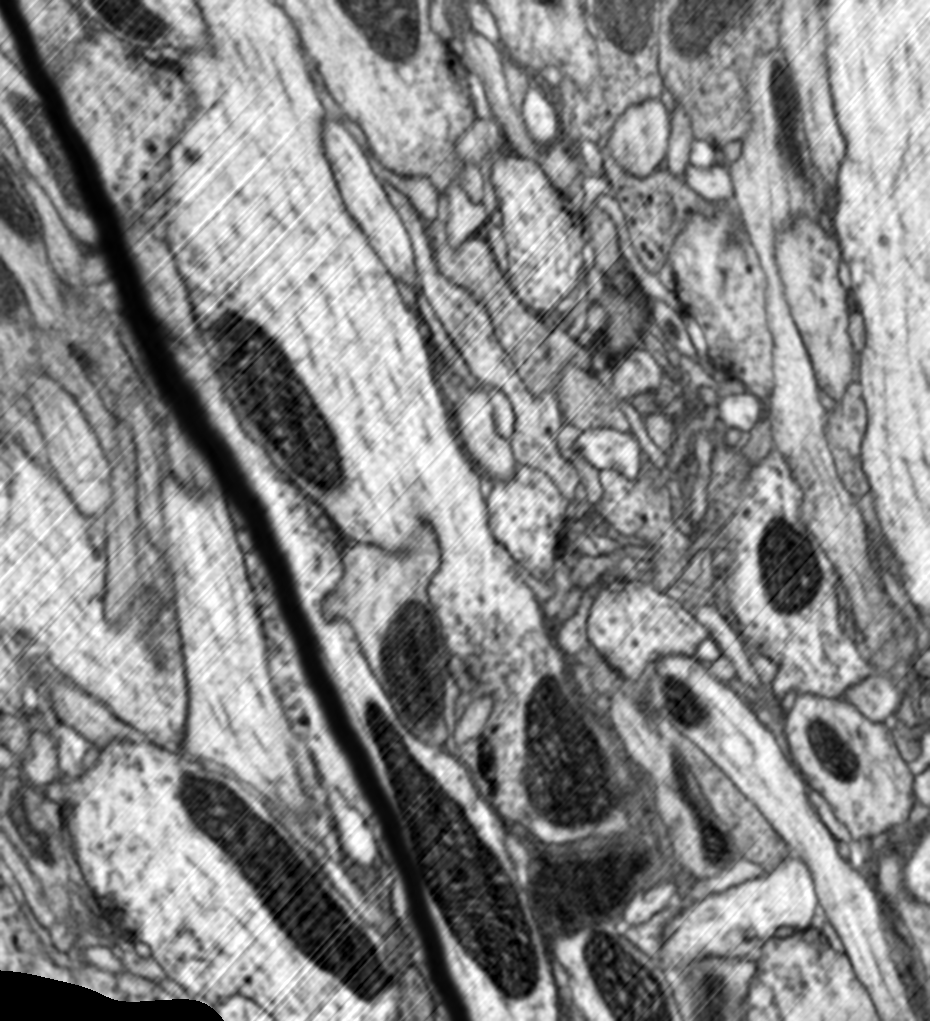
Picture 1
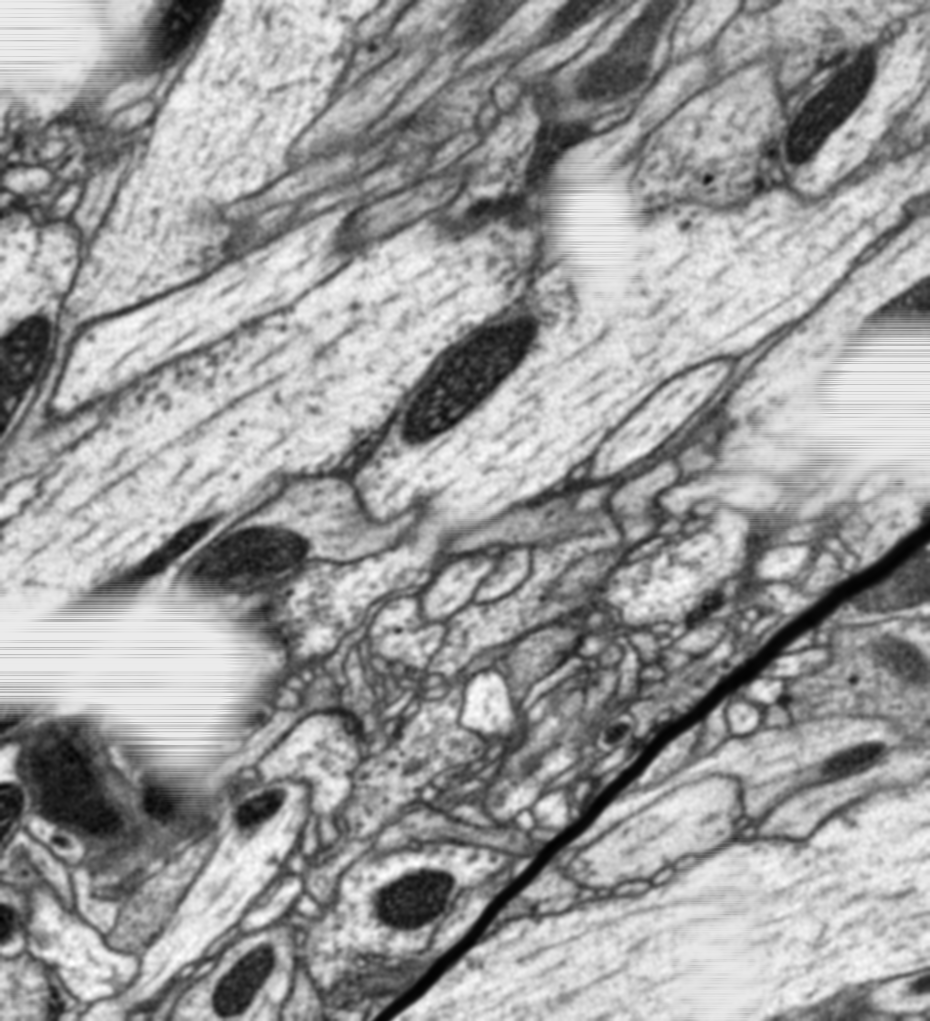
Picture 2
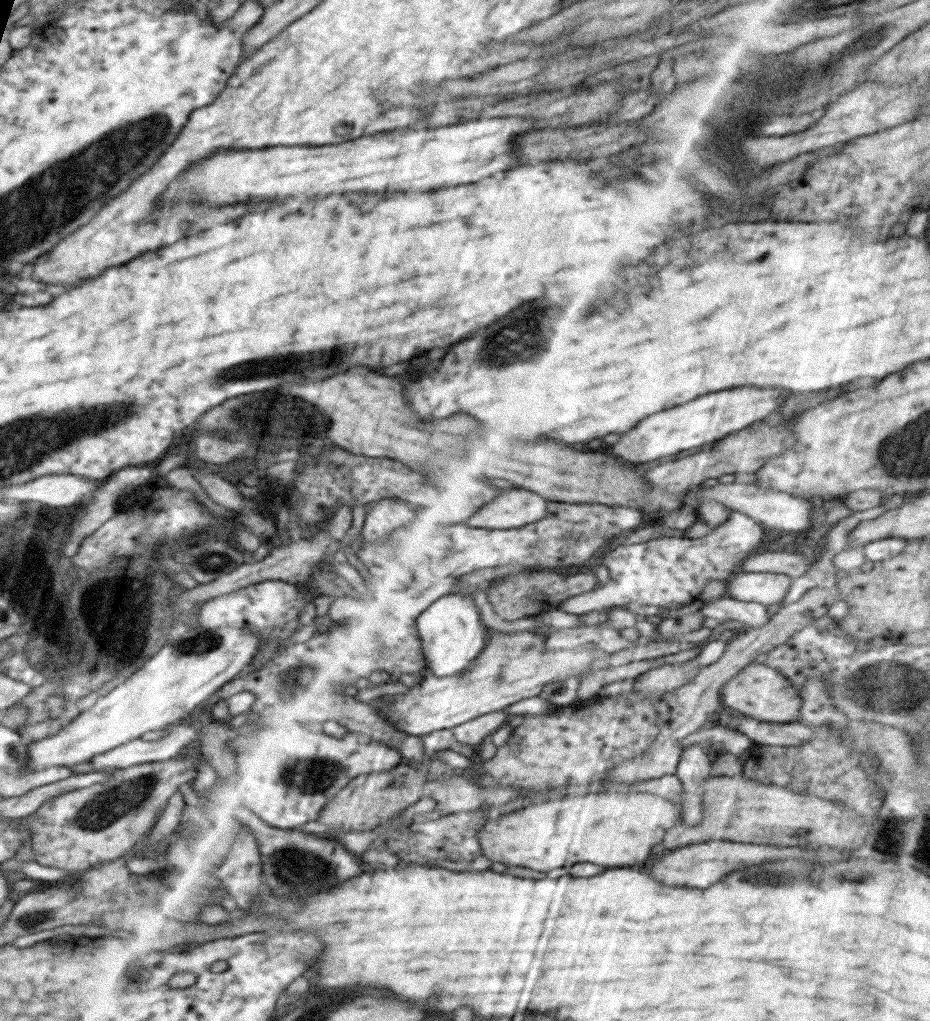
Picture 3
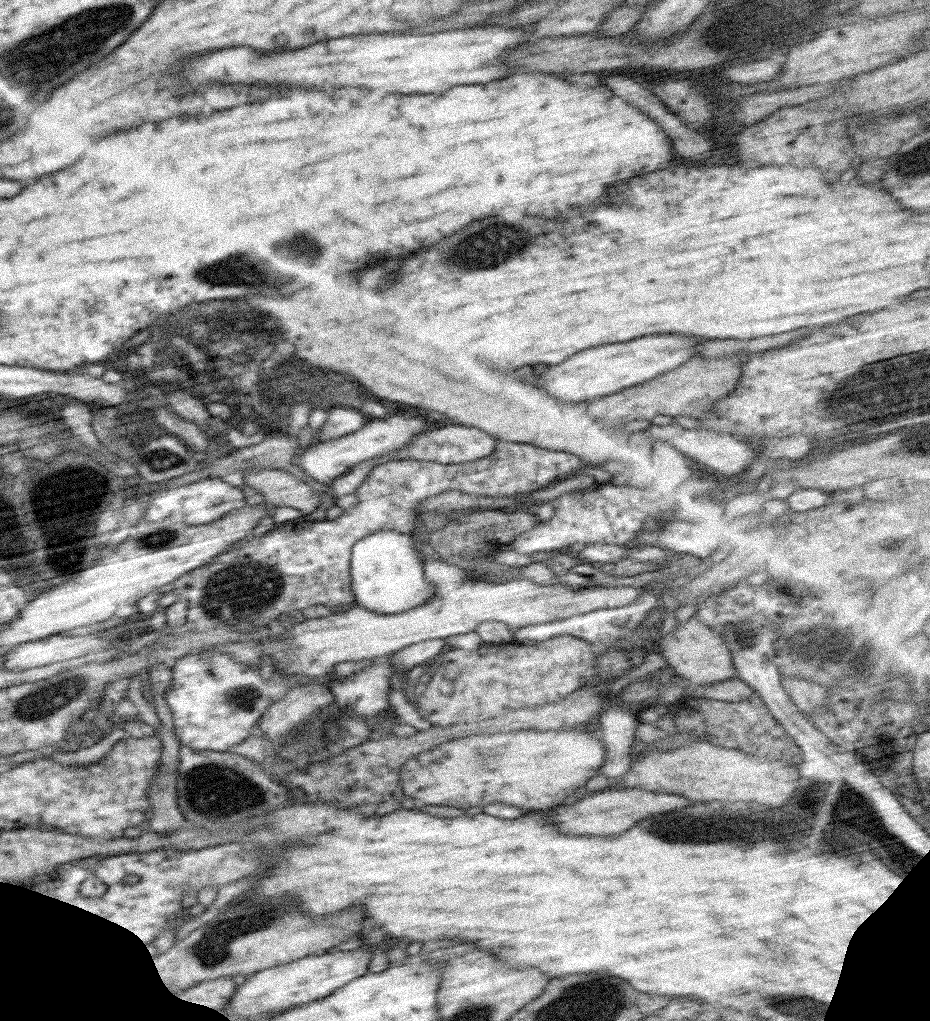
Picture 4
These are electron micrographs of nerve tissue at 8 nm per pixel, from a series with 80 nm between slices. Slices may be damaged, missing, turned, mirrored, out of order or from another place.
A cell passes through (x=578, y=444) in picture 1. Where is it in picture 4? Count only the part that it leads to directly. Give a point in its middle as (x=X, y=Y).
(x=388, y=577)

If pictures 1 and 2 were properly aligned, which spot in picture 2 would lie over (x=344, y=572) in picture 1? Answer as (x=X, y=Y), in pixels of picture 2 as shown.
(x=314, y=479)

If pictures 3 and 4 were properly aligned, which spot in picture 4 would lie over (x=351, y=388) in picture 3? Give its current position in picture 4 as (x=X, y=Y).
(x=311, y=298)

